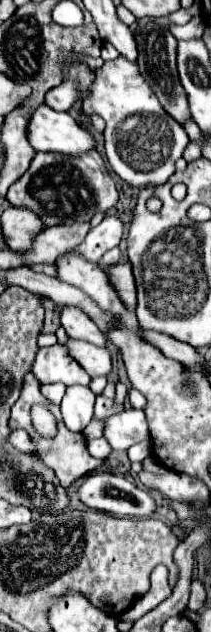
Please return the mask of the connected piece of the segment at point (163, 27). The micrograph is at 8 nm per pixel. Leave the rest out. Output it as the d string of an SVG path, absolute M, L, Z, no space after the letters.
M139 22L139 28L135 30L137 48L139 48L137 66L139 66L141 76L153 88L153 92L159 98L161 106L165 108L165 112L171 118L175 118L179 124L185 124L187 120L191 120L191 112L189 112L189 106L187 106L187 94L185 94L185 90L183 90L183 86L179 82L177 62L175 62L177 40L169 32L169 24L171 22Z

